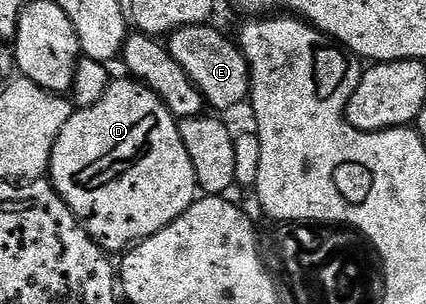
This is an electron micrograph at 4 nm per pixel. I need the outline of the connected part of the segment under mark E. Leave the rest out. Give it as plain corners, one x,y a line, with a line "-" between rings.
211,24
182,26
172,30
165,45
173,60
177,60
181,68
185,68
189,80
193,80
195,87
203,94
204,103
212,111
231,110
238,102
248,101
251,93
251,73
243,51
221,31
214,30

